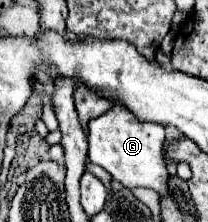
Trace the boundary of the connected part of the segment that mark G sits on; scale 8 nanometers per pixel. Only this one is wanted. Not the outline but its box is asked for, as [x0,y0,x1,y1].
[89,104,167,198]

